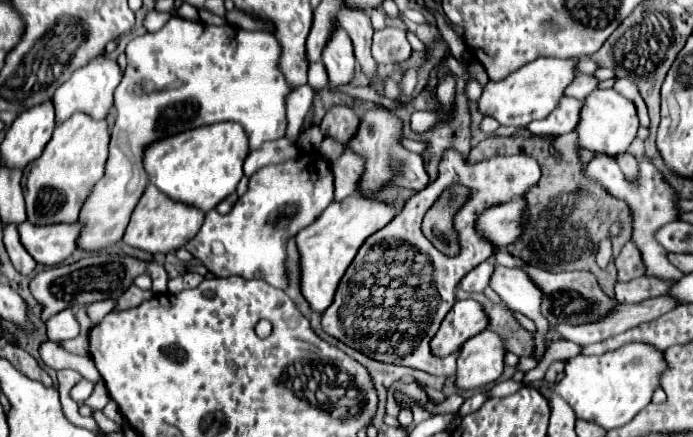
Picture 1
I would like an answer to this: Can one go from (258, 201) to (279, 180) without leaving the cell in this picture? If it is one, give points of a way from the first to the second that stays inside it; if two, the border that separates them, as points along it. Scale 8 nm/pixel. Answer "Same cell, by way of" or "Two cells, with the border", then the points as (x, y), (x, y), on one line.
Same cell, by way of (270, 192)

